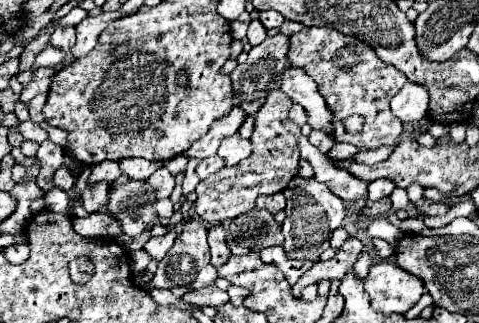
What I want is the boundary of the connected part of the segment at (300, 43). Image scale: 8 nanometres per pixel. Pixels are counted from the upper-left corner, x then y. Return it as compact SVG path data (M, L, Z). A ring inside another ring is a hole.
M303 28L289 40L291 44L287 58L291 66L303 68L317 82L327 108L333 112L335 142L349 142L359 148L373 150L379 146L393 146L401 140L403 124L389 110L389 100L407 82L401 70L381 62L373 48L369 48L365 42L359 42L355 36L339 34L333 28ZM355 112L365 118L365 126L359 134L349 134L343 128L343 120Z

